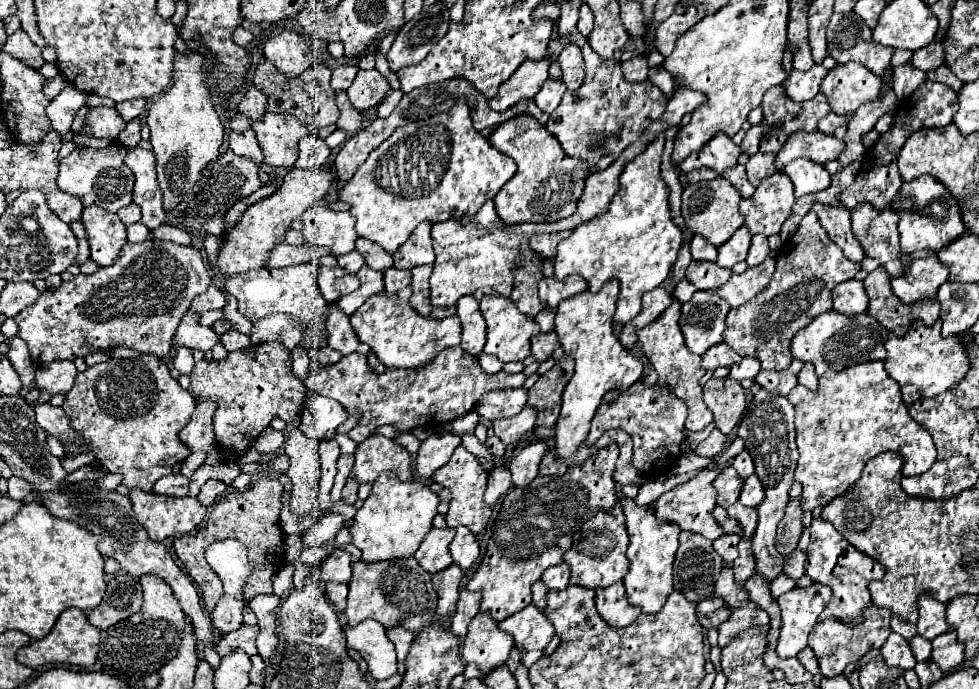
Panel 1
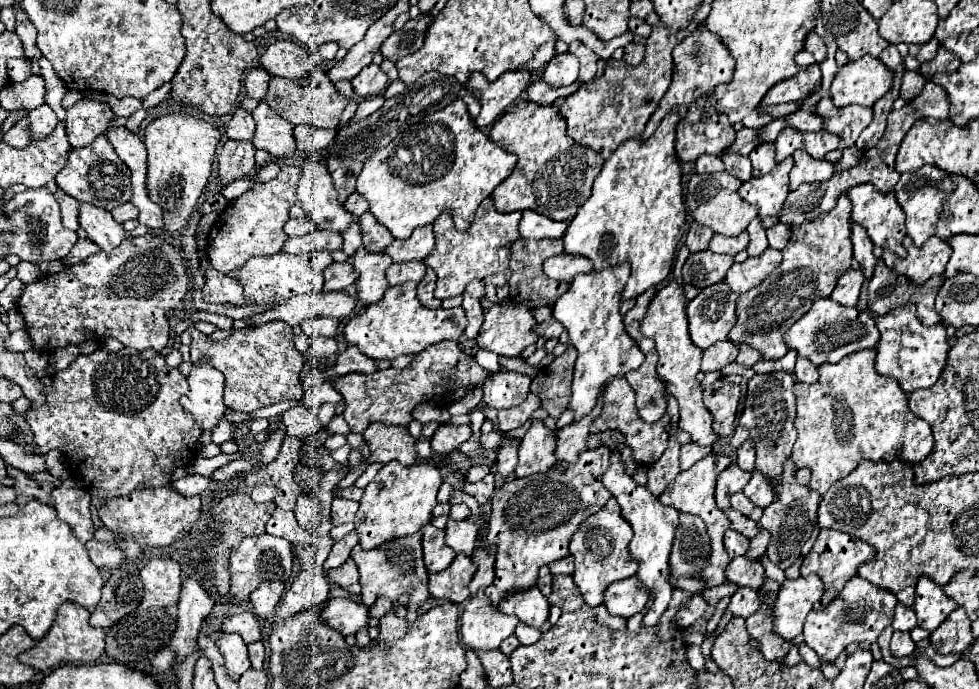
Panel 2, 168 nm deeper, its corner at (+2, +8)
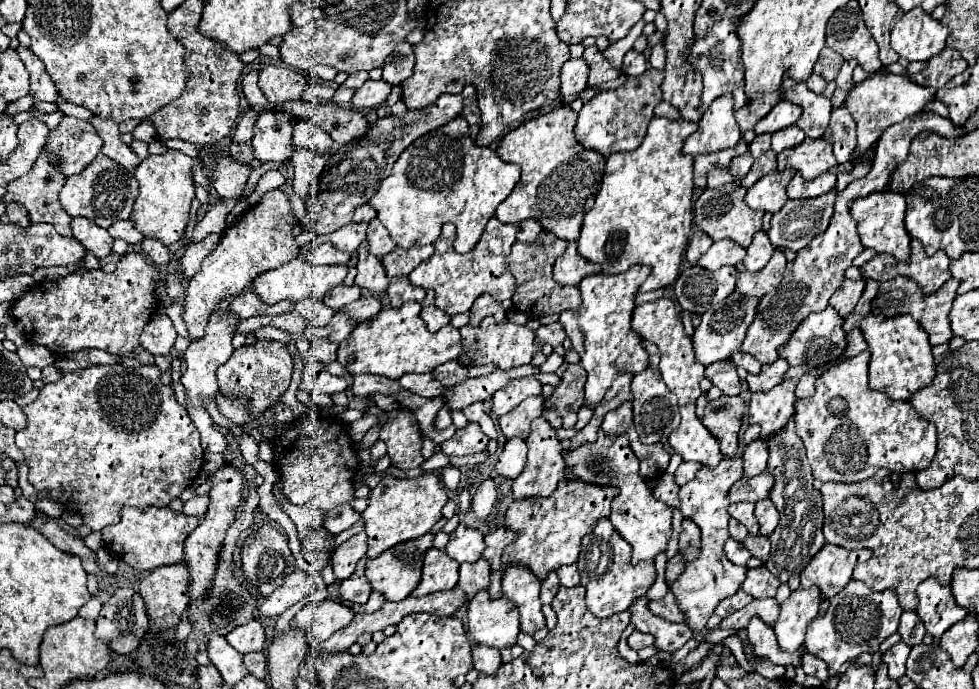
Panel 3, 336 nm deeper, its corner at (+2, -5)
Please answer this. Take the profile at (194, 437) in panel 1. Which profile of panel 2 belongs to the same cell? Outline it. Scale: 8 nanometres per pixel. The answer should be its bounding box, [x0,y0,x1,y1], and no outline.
[180,364,226,432]

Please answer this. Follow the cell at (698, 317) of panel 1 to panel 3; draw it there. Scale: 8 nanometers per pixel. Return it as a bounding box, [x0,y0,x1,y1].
[694,293,758,365]

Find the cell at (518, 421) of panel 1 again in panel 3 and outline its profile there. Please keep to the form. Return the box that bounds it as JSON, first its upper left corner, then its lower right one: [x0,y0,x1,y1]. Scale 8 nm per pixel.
[500,397,544,439]

